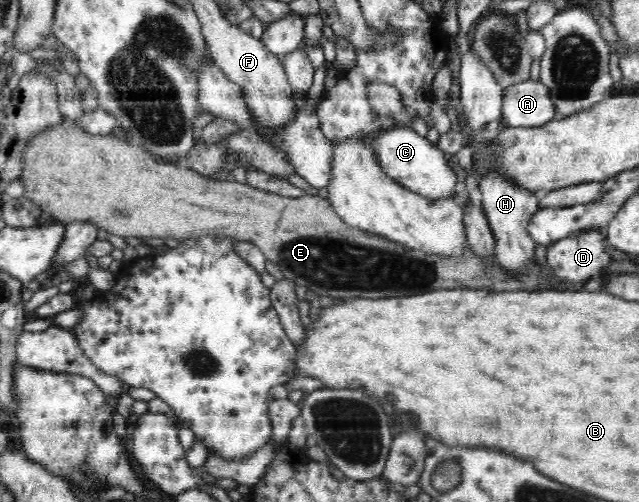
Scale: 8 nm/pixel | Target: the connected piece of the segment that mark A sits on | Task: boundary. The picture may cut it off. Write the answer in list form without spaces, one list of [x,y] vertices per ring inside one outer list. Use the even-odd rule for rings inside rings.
[[[527,80],[503,89],[502,116],[508,127],[530,128],[545,125],[556,117],[549,87],[539,80]]]

